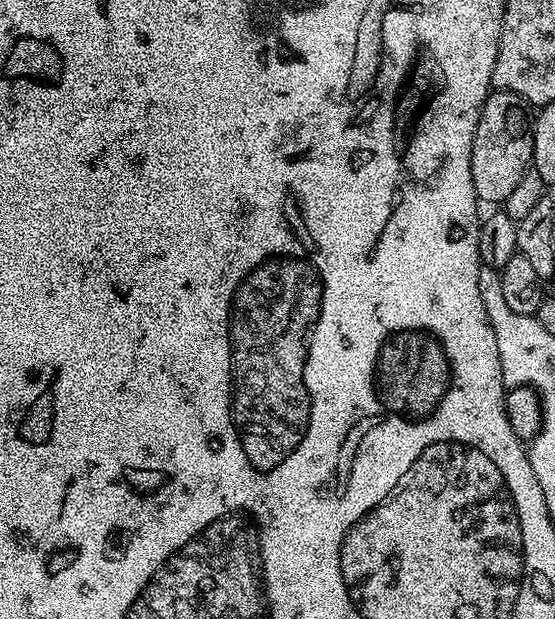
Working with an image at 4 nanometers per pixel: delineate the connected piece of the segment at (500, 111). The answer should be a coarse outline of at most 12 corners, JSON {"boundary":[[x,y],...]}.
{"boundary":[[489,91],[472,143],[477,201],[503,205],[532,163],[529,105]]}

